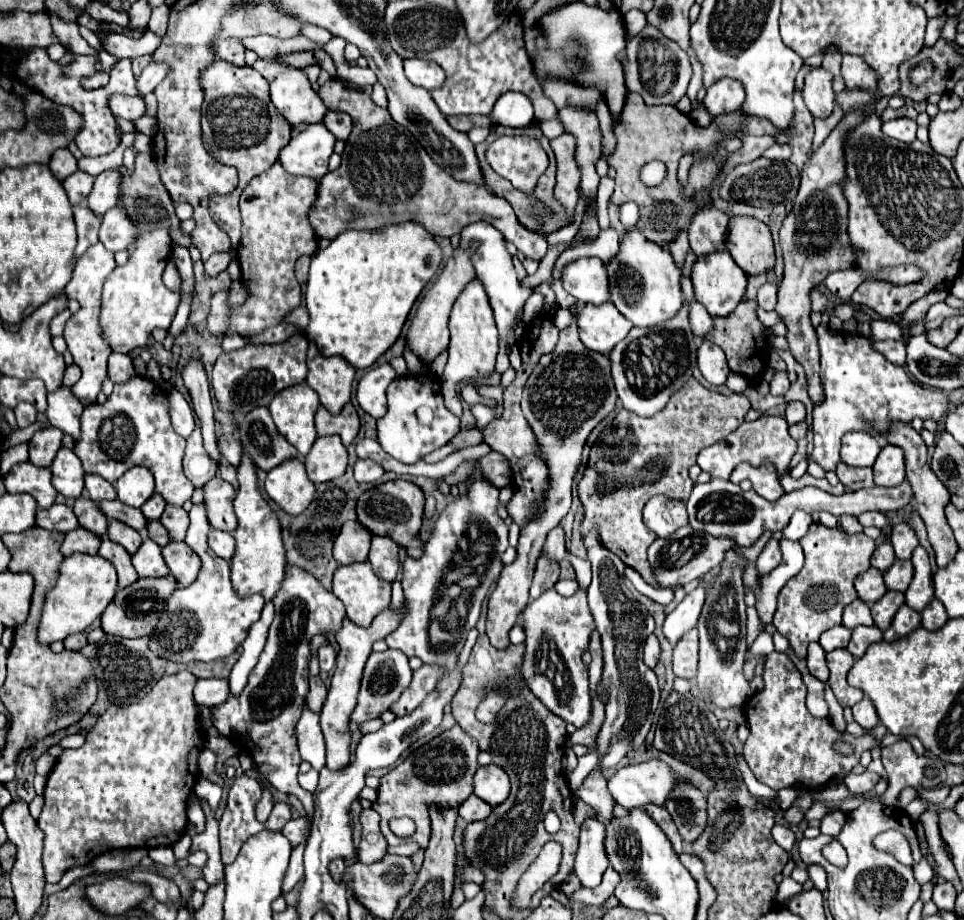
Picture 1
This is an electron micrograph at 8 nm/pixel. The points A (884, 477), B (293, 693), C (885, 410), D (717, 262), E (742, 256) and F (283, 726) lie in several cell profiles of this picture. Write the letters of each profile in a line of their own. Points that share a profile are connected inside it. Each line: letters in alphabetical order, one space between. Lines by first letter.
A
B F
C
D
E

